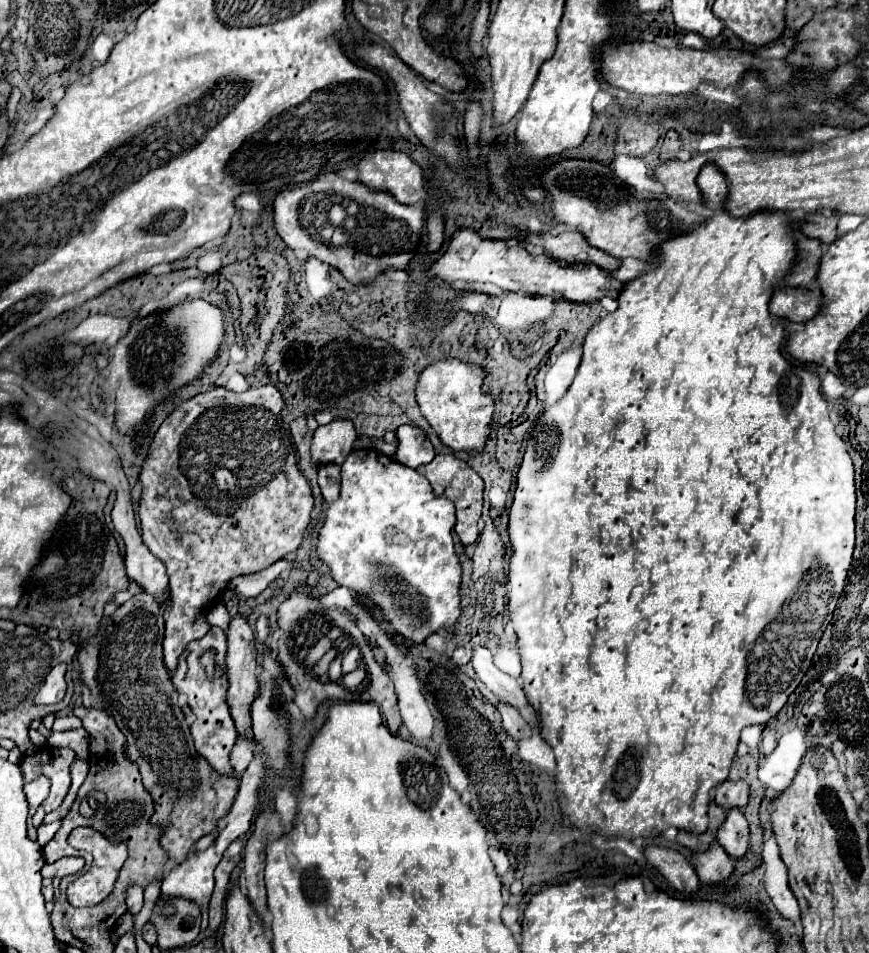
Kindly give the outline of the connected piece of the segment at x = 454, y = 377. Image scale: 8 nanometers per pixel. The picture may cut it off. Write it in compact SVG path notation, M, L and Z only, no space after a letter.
M461 360L435 362L427 366L419 376L415 394L421 412L429 420L433 430L439 434L441 442L455 452L481 452L485 446L493 416L493 398L483 394L483 378L483 368L475 364L465 364Z

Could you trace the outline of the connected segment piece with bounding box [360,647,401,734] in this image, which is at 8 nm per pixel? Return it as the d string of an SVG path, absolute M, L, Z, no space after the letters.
M361 648L360 656L362 656L362 663L365 664L365 669L371 678L368 689L364 690L364 696L367 698L363 698L363 700L375 702L381 708L391 734L397 734L401 728L401 714L399 714L393 682L387 676L387 672L383 670L383 666L377 664L370 648Z

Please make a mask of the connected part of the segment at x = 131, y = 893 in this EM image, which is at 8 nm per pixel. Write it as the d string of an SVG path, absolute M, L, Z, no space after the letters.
M129 886L127 890L127 908L131 914L137 914L143 906L143 888L139 886Z

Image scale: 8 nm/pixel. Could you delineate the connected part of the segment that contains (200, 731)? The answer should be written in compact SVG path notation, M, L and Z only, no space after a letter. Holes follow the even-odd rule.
M211 628L207 632L207 636L203 636L199 640L193 640L187 646L187 650L183 652L183 656L179 660L179 670L173 674L171 682L173 682L173 686L175 686L175 690L179 694L185 694L189 698L189 708L197 716L195 724L191 726L191 736L193 736L197 752L207 762L211 762L211 768L215 772L219 772L223 776L237 776L233 766L231 766L231 758L229 758L231 750L235 746L235 740L237 740L237 728L235 728L235 722L233 722L233 716L229 712L229 704L227 704L229 684L225 684L225 680L227 680L225 658L227 658L227 636L225 636L225 632L221 628ZM207 648L217 650L217 670L219 670L219 674L213 680L209 680L205 670L199 666L199 656Z

